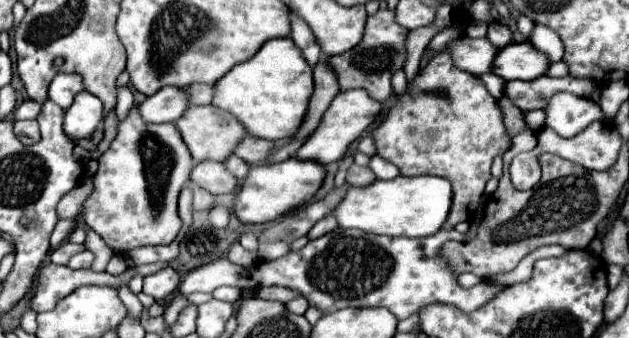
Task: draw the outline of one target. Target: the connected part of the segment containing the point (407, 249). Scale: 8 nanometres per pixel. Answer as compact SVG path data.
M335 229L329 235L323 235L321 239L309 241L299 251L289 251L287 255L275 259L275 261L255 261L249 267L235 265L227 259L217 259L217 263L207 263L205 267L197 267L197 271L189 271L185 279L179 283L179 291L183 295L201 291L201 293L213 293L221 285L231 285L239 289L259 289L259 287L287 287L291 291L301 293L311 307L317 307L321 313L333 313L343 307L387 307L391 309L397 319L407 319L413 313L419 313L423 307L433 303L453 305L461 313L475 311L477 307L483 307L489 303L489 299L495 299L505 287L493 287L493 285L475 285L473 289L463 289L457 285L457 279L449 273L449 267L439 261L439 247L445 241L465 241L467 237L457 231L439 231L431 237L423 239L409 239L409 237L381 237L381 235L369 235L365 231L357 229Z

